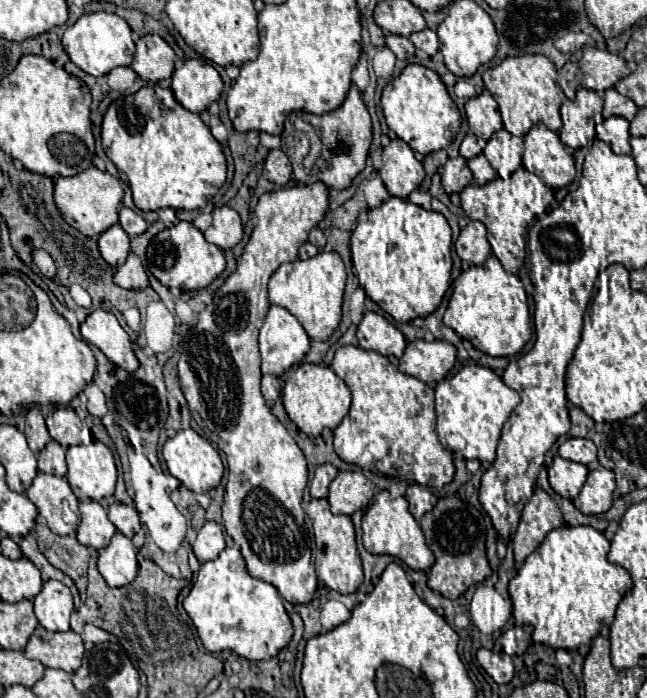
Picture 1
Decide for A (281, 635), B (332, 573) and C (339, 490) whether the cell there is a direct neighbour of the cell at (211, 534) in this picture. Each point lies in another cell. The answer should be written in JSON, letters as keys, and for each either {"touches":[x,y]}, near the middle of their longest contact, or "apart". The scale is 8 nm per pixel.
{"A":{"touches":[216,558]},"B":"apart","C":"apart"}

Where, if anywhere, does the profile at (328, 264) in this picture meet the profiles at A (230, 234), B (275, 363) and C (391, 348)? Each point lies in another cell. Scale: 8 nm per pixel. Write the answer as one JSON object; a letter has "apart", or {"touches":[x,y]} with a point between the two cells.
{"A":"apart","B":{"touches":[294,317]},"C":"apart"}

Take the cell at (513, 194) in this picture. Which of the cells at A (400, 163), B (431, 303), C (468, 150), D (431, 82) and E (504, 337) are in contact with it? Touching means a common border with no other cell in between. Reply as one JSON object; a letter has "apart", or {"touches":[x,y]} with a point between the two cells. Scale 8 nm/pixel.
{"A":"apart","B":"apart","C":"apart","D":"apart","E":{"touches":[502,265]}}

